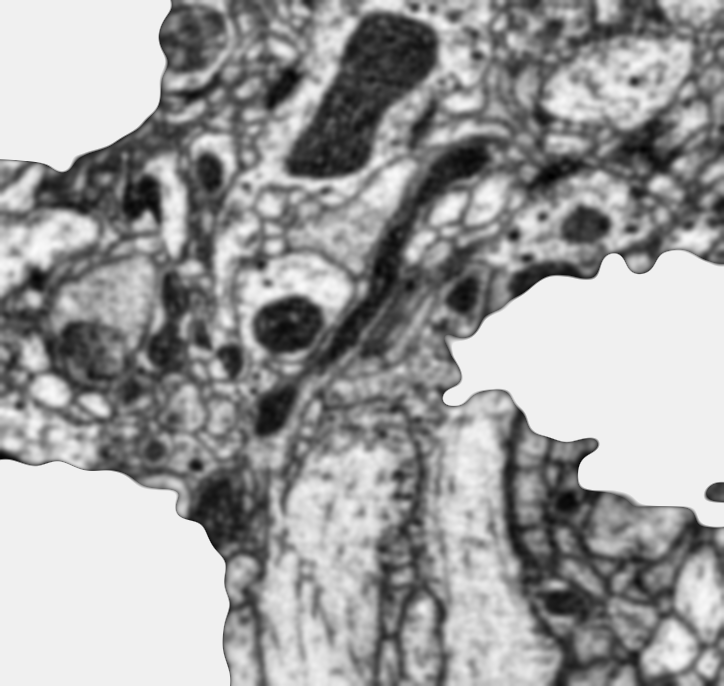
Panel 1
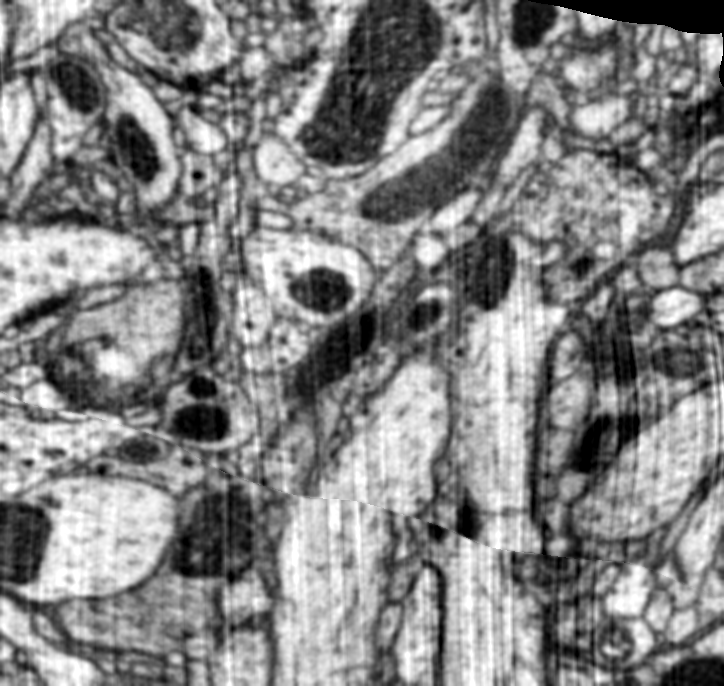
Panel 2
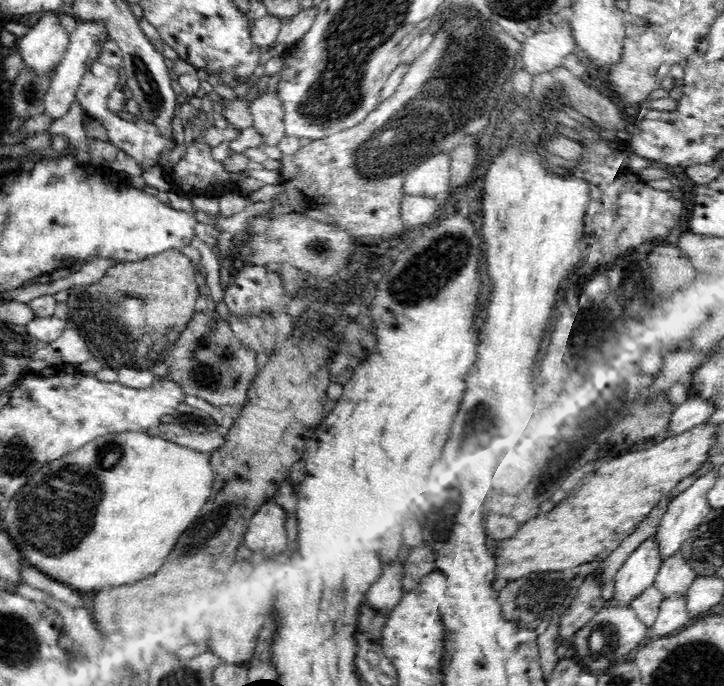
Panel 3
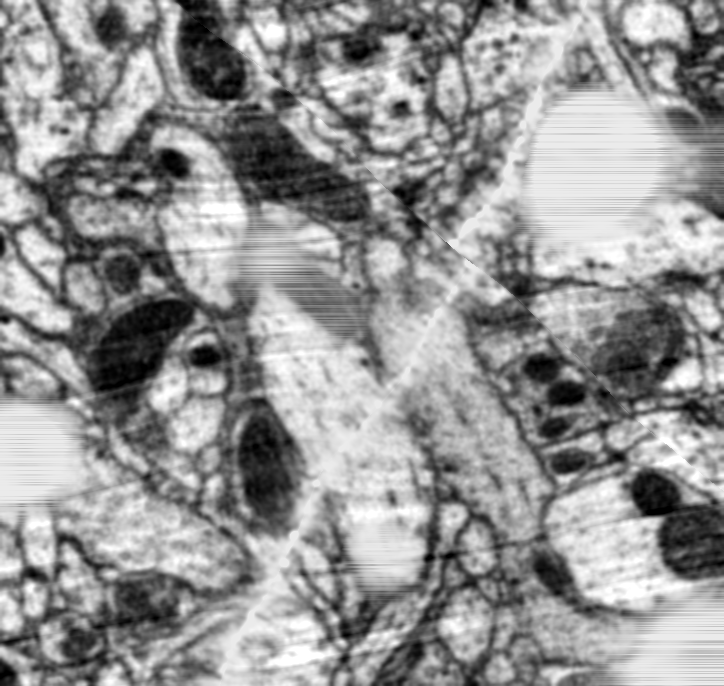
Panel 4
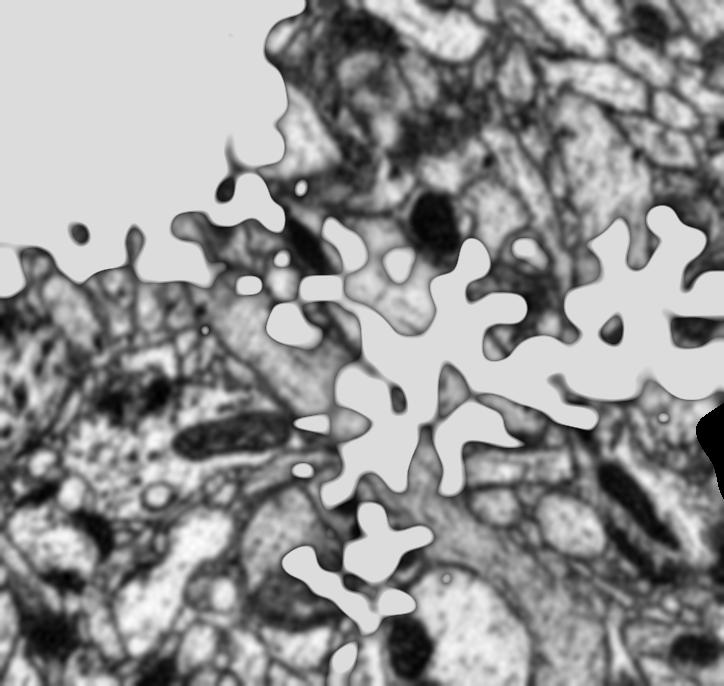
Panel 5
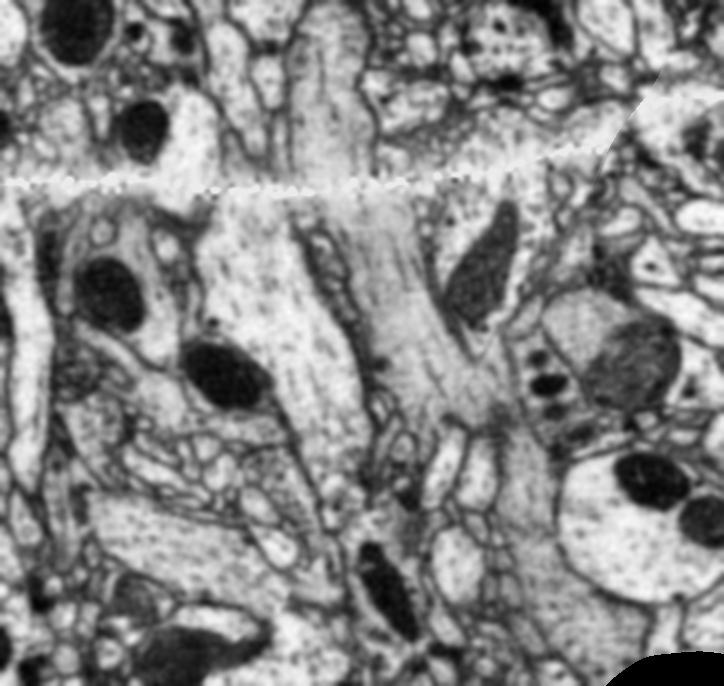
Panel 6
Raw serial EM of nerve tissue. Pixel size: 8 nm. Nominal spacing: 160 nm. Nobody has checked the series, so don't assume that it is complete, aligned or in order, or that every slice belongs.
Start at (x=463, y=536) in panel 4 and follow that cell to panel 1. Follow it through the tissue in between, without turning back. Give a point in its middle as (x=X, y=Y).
(x=242, y=569)

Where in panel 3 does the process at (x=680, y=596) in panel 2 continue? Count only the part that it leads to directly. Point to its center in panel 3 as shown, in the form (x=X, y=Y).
(x=674, y=578)

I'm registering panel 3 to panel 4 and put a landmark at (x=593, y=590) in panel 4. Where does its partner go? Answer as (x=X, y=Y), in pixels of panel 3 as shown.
(x=146, y=558)

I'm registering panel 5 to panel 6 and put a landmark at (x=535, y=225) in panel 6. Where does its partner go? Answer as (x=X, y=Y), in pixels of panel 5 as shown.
(x=173, y=470)

